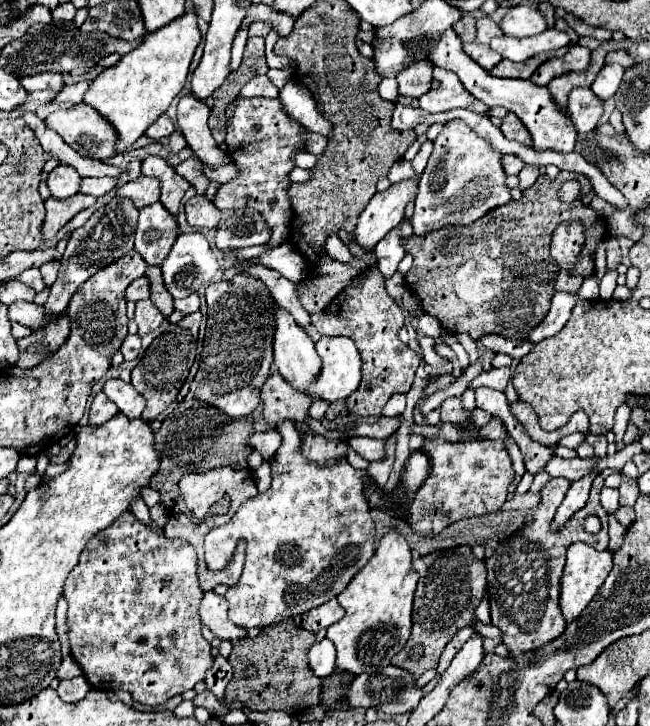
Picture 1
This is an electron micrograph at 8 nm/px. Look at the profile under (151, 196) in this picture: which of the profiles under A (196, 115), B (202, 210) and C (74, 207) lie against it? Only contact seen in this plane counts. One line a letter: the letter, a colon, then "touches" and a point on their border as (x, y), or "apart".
A: apart
B: apart
C: apart

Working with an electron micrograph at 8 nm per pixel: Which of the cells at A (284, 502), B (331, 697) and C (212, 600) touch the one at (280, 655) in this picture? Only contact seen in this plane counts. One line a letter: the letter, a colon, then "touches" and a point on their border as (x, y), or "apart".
A: touches (277, 622)
B: touches (320, 690)
C: touches (239, 639)

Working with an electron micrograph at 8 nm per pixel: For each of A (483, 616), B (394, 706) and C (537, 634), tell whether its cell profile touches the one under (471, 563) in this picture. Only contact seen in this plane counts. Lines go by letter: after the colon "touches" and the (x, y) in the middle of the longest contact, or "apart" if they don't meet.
A: touches (478, 605)
B: touches (403, 669)
C: touches (486, 574)

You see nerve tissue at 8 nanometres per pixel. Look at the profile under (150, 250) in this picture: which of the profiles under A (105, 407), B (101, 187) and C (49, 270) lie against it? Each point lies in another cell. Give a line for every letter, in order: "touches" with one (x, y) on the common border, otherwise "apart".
A: apart
B: apart
C: apart

